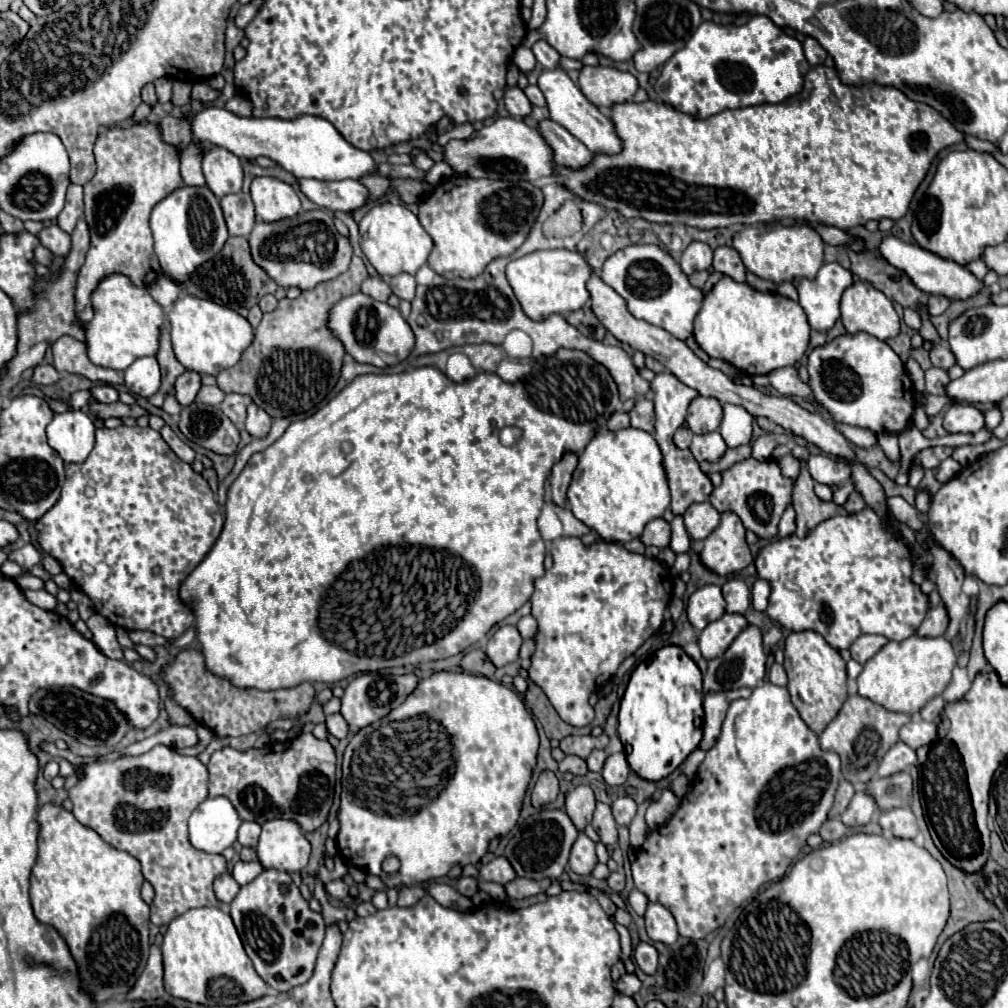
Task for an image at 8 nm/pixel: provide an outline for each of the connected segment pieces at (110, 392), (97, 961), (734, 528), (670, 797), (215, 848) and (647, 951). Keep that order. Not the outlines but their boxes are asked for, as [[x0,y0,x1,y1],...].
[[92,385,118,403],[30,805,150,1003],[700,513,754,575],[646,789,680,829],[190,799,238,853],[634,943,658,975]]

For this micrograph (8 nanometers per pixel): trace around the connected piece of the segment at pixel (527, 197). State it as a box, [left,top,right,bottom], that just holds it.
[418,175,544,279]

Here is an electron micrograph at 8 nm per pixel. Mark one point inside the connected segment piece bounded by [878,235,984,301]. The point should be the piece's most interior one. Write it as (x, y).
(935, 276)

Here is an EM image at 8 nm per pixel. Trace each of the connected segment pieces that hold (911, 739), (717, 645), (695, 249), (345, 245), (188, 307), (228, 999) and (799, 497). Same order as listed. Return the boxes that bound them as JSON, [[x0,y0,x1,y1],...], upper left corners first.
[[900,717,938,749],[698,613,748,661],[680,243,712,277],[250,209,352,289],[168,295,254,375],[162,907,268,1005],[794,467,844,537]]

